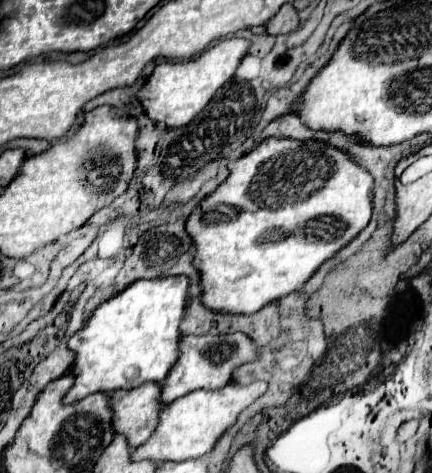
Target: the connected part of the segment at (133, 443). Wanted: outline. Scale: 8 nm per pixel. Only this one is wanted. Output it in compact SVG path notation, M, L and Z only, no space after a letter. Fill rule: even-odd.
M144 383L136 389L120 389L110 395L114 433L128 439L130 449L142 445L158 425L160 385Z

